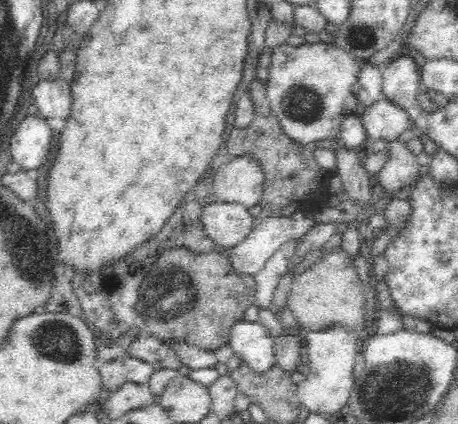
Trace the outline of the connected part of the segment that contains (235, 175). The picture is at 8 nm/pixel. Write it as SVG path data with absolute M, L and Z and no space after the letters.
M248 154L230 157L213 173L215 202L239 203L251 208L260 204L264 174L259 162Z

